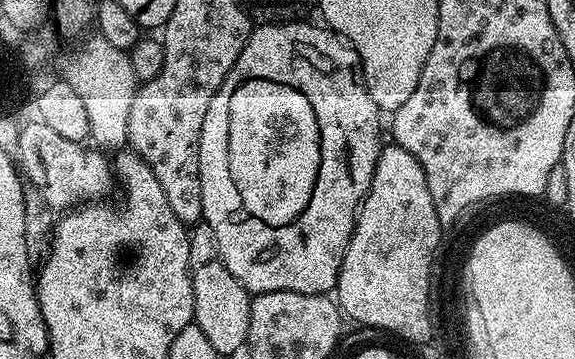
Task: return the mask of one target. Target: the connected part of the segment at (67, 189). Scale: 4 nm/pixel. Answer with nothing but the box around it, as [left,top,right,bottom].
[17,121,113,209]

